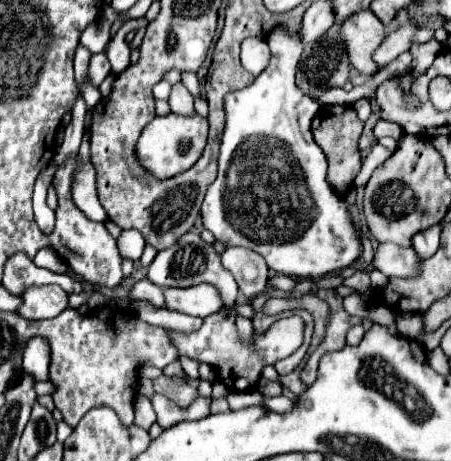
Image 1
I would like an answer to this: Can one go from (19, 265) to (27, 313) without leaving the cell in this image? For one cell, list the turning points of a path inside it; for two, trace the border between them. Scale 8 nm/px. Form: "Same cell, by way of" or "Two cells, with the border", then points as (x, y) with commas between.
Two cells, with the border (20, 296), (29, 286), (32, 285), (57, 285), (60, 286), (64, 291), (69, 292)

